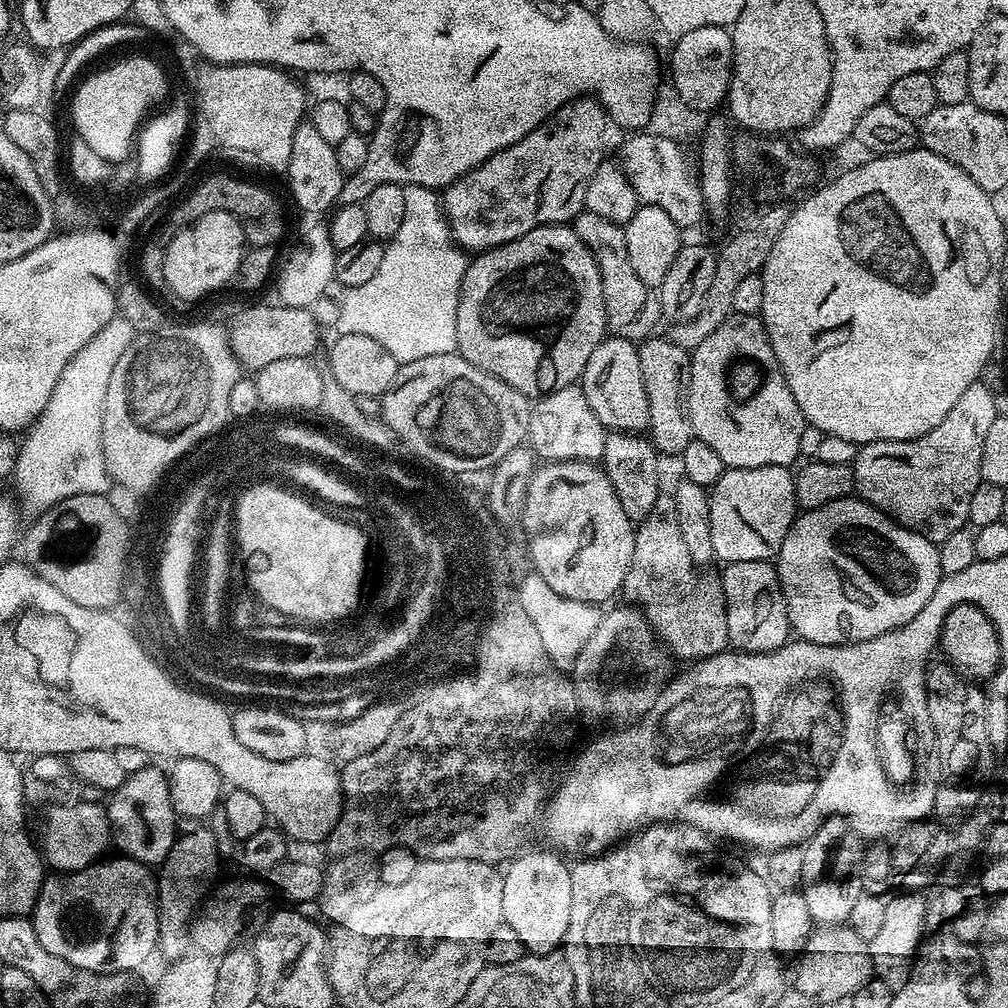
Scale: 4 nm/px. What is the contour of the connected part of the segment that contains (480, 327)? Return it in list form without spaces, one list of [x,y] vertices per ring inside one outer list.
[[[542,224],[534,230],[530,230],[530,234],[522,234],[522,238],[514,238],[514,242],[506,242],[497,248],[489,248],[487,252],[473,255],[468,269],[464,272],[464,277],[460,279],[460,291],[456,297],[455,351],[468,359],[474,366],[487,372],[489,376],[496,376],[503,384],[508,384],[521,397],[532,396],[531,398],[536,398],[541,393],[547,394],[556,388],[567,388],[575,385],[580,379],[586,358],[592,352],[595,344],[600,343],[605,332],[604,295],[602,294],[600,271],[588,247],[580,241],[568,224]]]

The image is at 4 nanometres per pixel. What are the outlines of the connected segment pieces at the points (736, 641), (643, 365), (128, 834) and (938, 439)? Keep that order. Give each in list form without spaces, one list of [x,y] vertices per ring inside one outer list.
[[[766,560],[725,563],[722,568],[726,598],[728,643],[737,652],[777,652],[790,640],[788,607],[775,563]]]
[[[649,335],[638,344],[640,384],[644,388],[644,406],[648,414],[646,436],[655,451],[657,448],[662,455],[676,458],[693,439],[692,425],[688,423],[686,404],[682,399],[682,364],[681,368],[679,364],[683,356],[685,359],[686,352],[667,335],[656,335]]]
[[[151,766],[127,775],[122,786],[118,786],[118,790],[111,793],[106,804],[106,811],[111,839],[124,851],[121,853],[127,859],[137,860],[138,863],[145,866],[163,865],[168,859],[173,844],[178,839],[177,814],[170,802],[170,790],[165,769]]]
[[[982,382],[972,384],[962,394],[962,398],[958,398],[958,402],[954,402],[954,406],[950,406],[950,414],[946,414],[946,418],[942,418],[942,422],[938,422],[938,426],[934,426],[926,434],[917,436],[915,440],[875,440],[872,444],[865,444],[856,453],[854,461],[854,471],[856,473],[855,491],[858,493],[859,499],[865,504],[872,505],[873,508],[880,509],[885,516],[896,521],[902,528],[909,528],[910,531],[916,532],[919,536],[925,536],[927,540],[939,542],[950,538],[950,534],[954,534],[954,530],[965,527],[968,524],[968,515],[970,514],[970,497],[974,494],[974,490],[981,484],[980,467],[982,466],[982,442],[986,442],[986,433],[990,430],[990,422],[994,422],[998,415],[996,399],[990,394],[990,390],[986,390],[986,386]]]

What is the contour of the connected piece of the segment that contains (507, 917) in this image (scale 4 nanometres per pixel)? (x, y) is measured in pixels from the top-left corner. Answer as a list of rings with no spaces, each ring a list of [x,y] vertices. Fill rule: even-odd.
[[[527,852],[517,855],[507,865],[508,873],[503,873],[503,923],[510,925],[518,933],[518,938],[522,938],[529,953],[555,952],[563,945],[564,935],[570,926],[572,874],[569,865],[564,865],[552,852]]]

